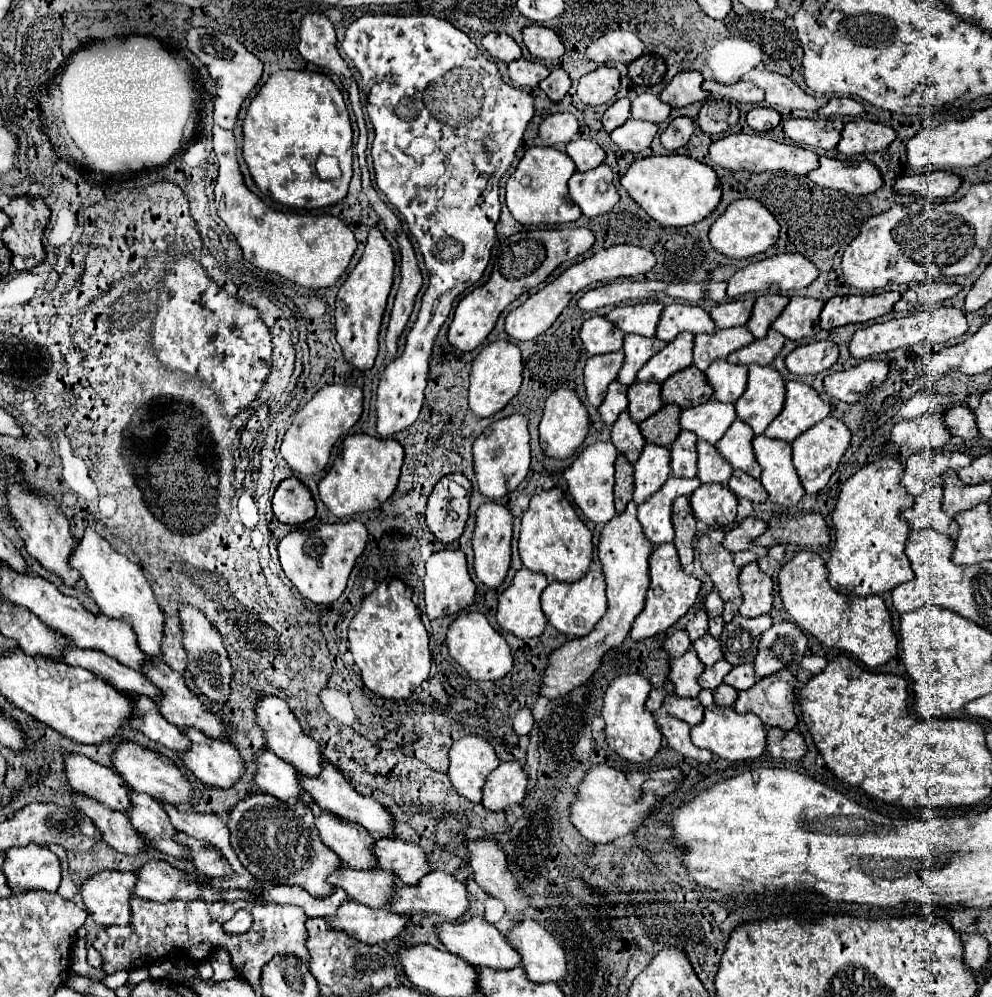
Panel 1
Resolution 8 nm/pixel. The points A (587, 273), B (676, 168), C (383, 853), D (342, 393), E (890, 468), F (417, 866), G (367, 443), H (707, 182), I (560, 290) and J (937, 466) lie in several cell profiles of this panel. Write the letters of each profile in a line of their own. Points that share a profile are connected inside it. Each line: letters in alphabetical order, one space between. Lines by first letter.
A I
B H
C F
D
E
G
J

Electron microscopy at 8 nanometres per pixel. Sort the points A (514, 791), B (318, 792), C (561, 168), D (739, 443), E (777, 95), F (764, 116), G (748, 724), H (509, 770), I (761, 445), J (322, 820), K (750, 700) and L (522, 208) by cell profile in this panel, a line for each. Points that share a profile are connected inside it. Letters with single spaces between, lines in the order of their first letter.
A H
B
C L
D
E
F
G
I
J
K

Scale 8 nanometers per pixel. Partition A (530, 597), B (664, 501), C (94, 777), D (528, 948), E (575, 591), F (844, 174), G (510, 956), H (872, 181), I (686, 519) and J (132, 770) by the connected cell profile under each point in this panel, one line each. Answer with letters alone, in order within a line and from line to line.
A
B
C
D
E
F H
G
I
J

